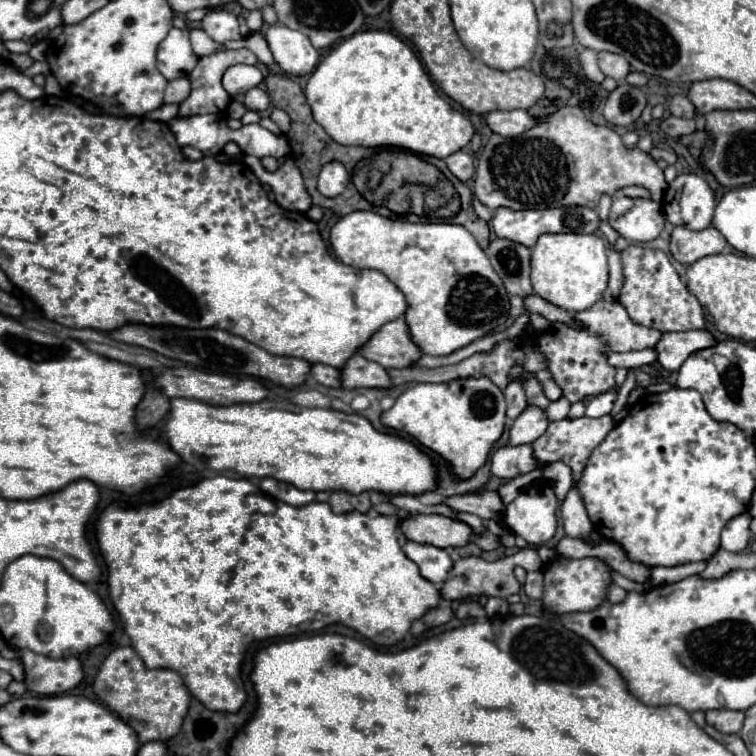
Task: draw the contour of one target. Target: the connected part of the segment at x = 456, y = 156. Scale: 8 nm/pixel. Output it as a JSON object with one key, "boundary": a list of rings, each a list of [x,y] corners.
{"boundary":[[[457,151],[453,155],[449,155],[445,159],[449,171],[459,179],[459,181],[469,181],[475,173],[475,163],[473,163],[473,157],[465,151]]]}

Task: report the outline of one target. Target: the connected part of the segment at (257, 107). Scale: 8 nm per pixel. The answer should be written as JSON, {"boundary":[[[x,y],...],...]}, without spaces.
{"boundary":[[[253,87],[253,89],[249,89],[249,91],[245,93],[243,103],[245,103],[245,107],[251,109],[251,111],[263,111],[263,109],[269,107],[271,101],[269,101],[269,95],[265,93],[263,87]]]}

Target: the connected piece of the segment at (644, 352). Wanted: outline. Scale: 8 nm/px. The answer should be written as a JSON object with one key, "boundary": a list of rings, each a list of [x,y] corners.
{"boundary":[[[641,349],[641,351],[629,351],[629,353],[609,353],[609,363],[613,367],[643,367],[643,365],[651,365],[655,363],[657,355],[653,353],[653,349]]]}

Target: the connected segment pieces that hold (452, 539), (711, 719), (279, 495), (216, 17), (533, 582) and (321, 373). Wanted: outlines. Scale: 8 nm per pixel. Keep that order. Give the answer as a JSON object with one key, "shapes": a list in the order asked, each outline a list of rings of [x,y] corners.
{"shapes":[[[[409,515],[399,521],[401,533],[415,543],[433,547],[463,547],[469,543],[471,527],[443,515]]],[[[707,711],[707,723],[713,725],[721,733],[739,733],[743,727],[745,713],[743,711]]],[[[265,477],[259,487],[263,489],[263,493],[269,493],[269,497],[277,501],[285,501],[289,505],[307,505],[315,501],[315,491],[301,491],[289,483],[283,483],[271,477]]],[[[211,9],[205,13],[201,19],[201,29],[215,41],[231,41],[231,39],[241,39],[239,33],[239,21],[233,13],[221,11],[221,9]]],[[[531,571],[527,573],[527,581],[523,585],[527,597],[531,599],[541,599],[543,595],[543,573],[541,571]]],[[[315,363],[311,365],[311,375],[321,383],[321,385],[327,385],[327,387],[341,387],[339,385],[339,371],[331,365],[323,365],[323,363]]]]}

